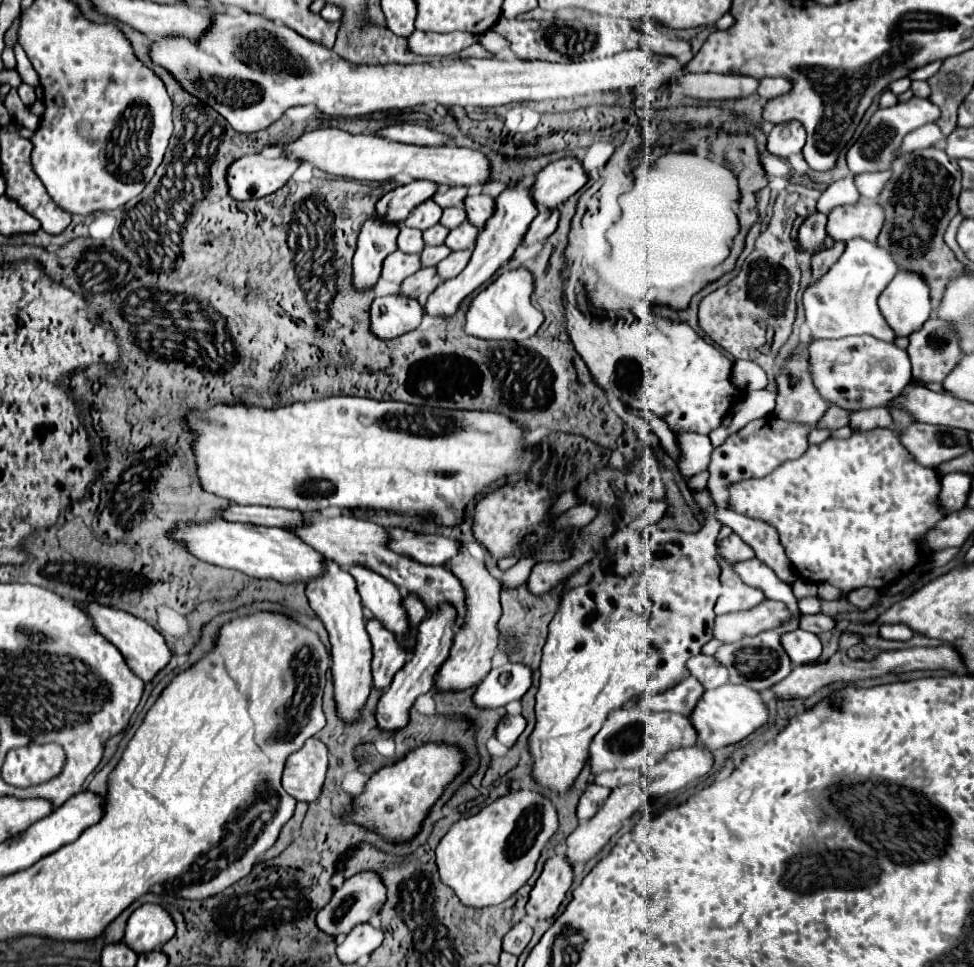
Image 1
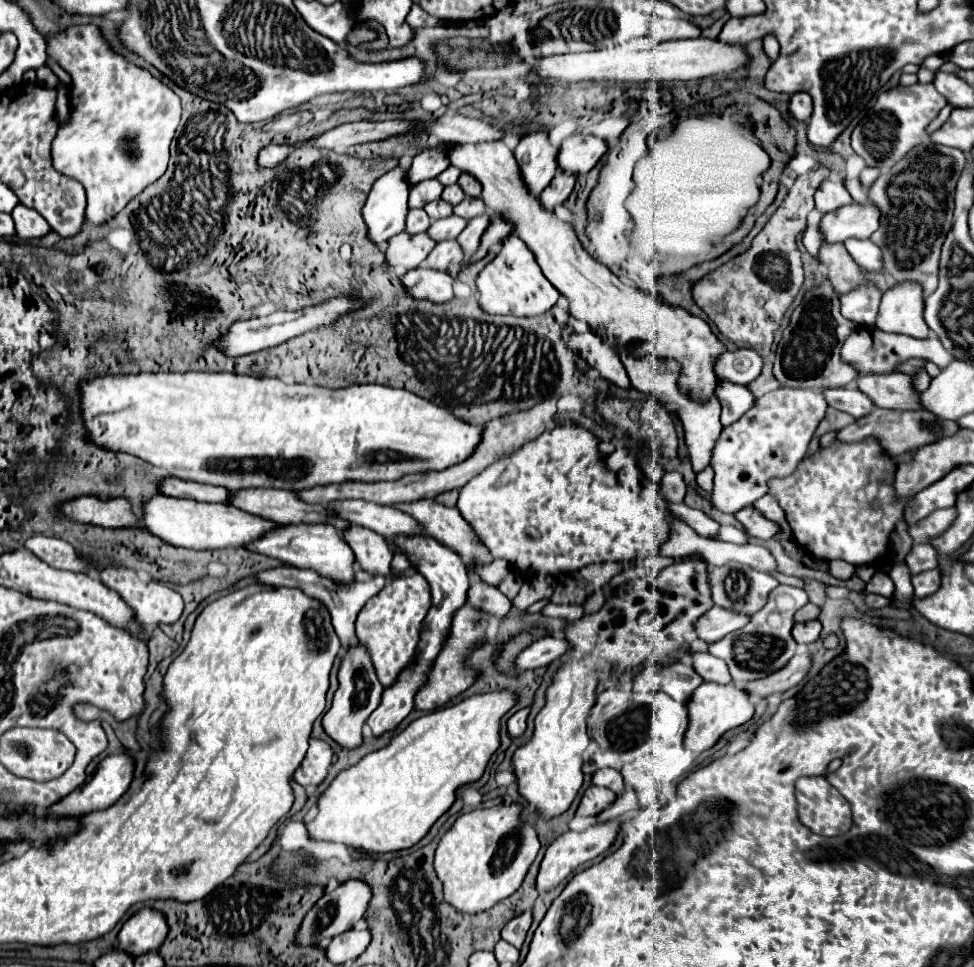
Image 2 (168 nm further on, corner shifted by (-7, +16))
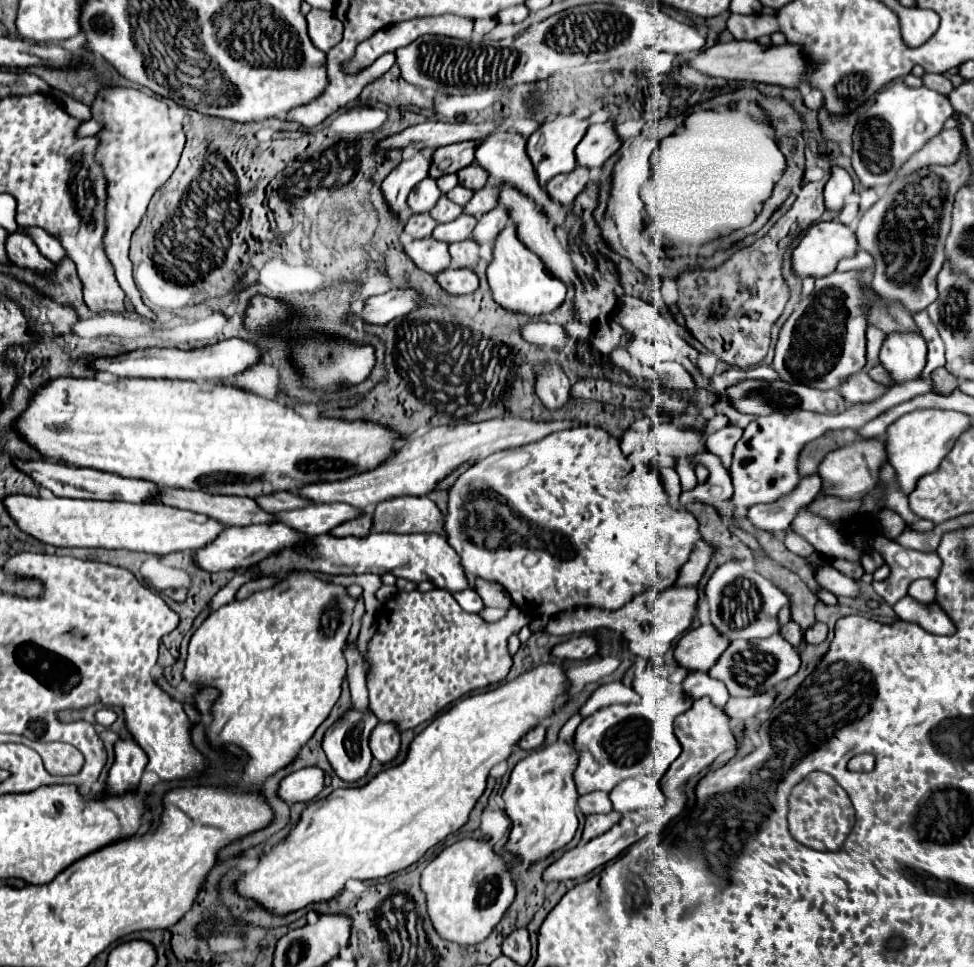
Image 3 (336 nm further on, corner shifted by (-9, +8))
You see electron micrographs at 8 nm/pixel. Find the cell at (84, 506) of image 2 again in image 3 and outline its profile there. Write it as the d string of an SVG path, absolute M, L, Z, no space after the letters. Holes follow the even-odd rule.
M26 494L6 496L2 504L22 532L34 536L44 544L68 548L124 548L162 556L170 552L192 552L194 548L202 548L202 544L214 540L214 536L218 536L218 532L222 532L224 528L208 516L162 504L72 500L56 496L44 498Z

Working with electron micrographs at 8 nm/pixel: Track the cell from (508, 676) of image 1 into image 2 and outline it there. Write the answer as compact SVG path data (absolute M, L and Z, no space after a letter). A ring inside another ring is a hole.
M540 638L534 640L530 646L526 646L514 660L516 670L534 670L548 666L552 660L564 656L568 652L568 642L562 638Z

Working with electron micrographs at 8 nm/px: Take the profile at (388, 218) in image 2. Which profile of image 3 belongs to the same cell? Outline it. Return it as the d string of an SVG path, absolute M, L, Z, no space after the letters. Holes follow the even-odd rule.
M416 152L410 160L402 160L384 180L382 184L382 192L386 196L386 202L390 204L390 208L400 214L406 206L406 198L410 194L410 190L428 176L432 164L432 156L426 156L422 152Z

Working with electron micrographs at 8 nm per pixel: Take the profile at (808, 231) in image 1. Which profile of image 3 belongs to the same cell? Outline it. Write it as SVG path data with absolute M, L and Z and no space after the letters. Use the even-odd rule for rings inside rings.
M832 166L830 172L830 180L824 186L824 200L826 200L826 208L840 212L844 206L846 196L852 192L852 178L850 174L840 168L840 166Z

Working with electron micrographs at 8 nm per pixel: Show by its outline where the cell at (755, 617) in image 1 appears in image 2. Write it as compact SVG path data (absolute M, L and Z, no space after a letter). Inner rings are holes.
M714 606L696 622L696 632L698 632L698 638L712 644L712 642L724 638L726 634L740 630L748 622L750 622L748 614L740 614L740 612L732 612L732 610Z

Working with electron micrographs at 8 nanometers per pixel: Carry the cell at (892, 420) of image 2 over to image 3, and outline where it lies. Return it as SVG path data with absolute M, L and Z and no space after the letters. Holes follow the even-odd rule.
M856 440L846 448L838 448L830 452L820 468L818 474L822 476L822 490L824 496L836 496L840 500L860 500L864 498L874 486L878 478L878 466L886 462L886 450L880 440Z

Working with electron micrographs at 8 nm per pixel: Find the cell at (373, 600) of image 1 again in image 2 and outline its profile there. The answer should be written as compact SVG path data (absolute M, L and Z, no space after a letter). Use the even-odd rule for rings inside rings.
M352 526L344 534L344 540L348 540L362 570L366 570L372 576L390 576L392 552L388 542L380 534L364 526Z

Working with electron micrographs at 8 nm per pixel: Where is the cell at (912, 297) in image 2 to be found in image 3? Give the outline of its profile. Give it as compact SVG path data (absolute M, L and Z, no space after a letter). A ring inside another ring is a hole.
M912 332L888 334L880 350L880 362L892 380L888 388L918 380L926 366L926 342Z

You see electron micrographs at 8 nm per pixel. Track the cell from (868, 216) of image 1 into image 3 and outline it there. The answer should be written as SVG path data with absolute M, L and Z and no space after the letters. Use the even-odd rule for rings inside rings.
M832 220L832 222L818 222L818 224L812 224L802 240L798 242L798 246L792 250L792 272L798 276L798 278L822 278L822 276L828 276L834 272L838 260L846 258L846 256L854 256L858 244L856 244L856 234L840 224L838 220Z

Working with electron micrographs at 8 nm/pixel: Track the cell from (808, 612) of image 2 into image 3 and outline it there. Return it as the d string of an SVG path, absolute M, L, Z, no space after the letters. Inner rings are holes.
M790 620L788 624L784 624L782 630L780 630L780 634L782 634L794 648L798 648L798 646L802 644L802 632L800 632L800 626L798 626L794 620Z

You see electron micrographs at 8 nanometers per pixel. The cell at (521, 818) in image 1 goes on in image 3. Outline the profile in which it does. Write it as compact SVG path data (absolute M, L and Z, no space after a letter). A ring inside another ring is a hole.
M464 838L442 850L420 876L420 888L426 896L428 918L442 940L470 946L484 942L512 904L516 888L500 856L494 856L488 842Z

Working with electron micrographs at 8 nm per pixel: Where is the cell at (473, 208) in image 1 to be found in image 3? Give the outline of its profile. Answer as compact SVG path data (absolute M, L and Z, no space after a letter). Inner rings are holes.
M470 164L470 166L462 168L462 170L458 170L456 176L458 176L462 186L466 186L466 188L470 188L474 192L488 182L488 172L478 164Z

